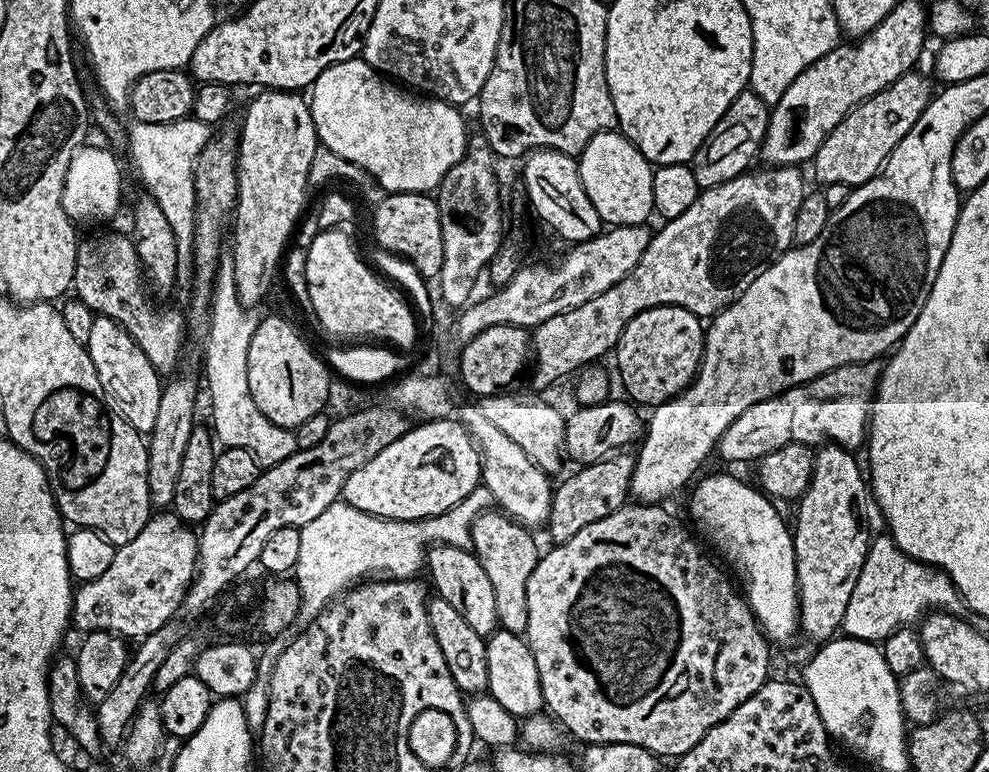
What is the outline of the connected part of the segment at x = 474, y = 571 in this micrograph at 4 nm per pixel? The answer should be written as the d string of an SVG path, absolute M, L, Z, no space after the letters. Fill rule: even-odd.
M433 544L426 557L426 572L432 575L432 584L436 587L435 595L450 602L450 606L454 606L454 610L458 610L458 614L466 618L466 623L479 636L487 638L500 628L494 586L490 583L486 570L482 570L482 562L475 552L449 544Z

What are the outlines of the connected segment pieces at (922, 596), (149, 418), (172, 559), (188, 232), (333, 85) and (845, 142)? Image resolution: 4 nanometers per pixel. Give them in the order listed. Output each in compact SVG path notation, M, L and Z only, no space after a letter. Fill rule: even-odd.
M883 535L869 543L864 569L854 586L854 594L850 594L850 606L846 606L843 635L854 640L883 642L899 628L915 625L929 610L963 617L964 599L943 568L915 560L896 546L891 535Z
M99 314L95 315L90 336L84 345L98 373L105 399L112 405L112 409L130 422L136 432L141 434L152 432L155 419L158 418L163 383L160 373L145 352L137 346L125 328L113 319Z
M160 510L149 515L146 526L138 530L138 535L117 547L114 562L110 562L102 578L83 581L75 589L72 597L72 624L80 627L84 634L114 632L125 638L143 638L169 623L175 617L172 615L181 611L184 594L192 585L196 566L200 563L200 541L197 533L191 530L172 510Z
M179 120L177 124L137 124L127 129L128 152L132 155L132 164L140 175L140 180L145 184L147 195L162 206L162 214L166 214L166 222L170 222L170 230L176 239L176 254L180 258L188 258L192 255L192 231L196 229L196 159L200 157L200 151L208 145L210 139L209 125L201 120Z
M363 58L338 62L322 70L310 89L310 107L317 141L373 176L385 193L431 193L440 187L450 166L457 164L470 147L470 131L464 125L464 116L460 113L463 111L457 105L405 90L381 76Z
M916 70L907 72L878 94L863 100L858 107L851 108L846 118L842 118L842 122L834 126L834 130L822 142L814 157L816 176L821 185L865 184L883 168L894 146L898 146L898 142L906 138L910 126L918 122L922 110L926 110L934 95L934 88L928 85L927 78L918 73Z

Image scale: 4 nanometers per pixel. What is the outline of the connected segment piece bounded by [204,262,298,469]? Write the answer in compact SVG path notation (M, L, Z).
M221 263L216 270L214 287L210 297L210 317L212 316L212 321L208 324L208 345L204 348L204 376L208 379L208 396L212 399L212 422L210 422L210 428L214 433L215 439L219 441L223 447L250 450L250 454L254 454L254 458L260 464L261 469L266 469L274 467L275 464L282 462L286 458L290 458L290 454L294 454L298 449L296 446L296 433L293 429L274 426L274 422L270 422L270 418L266 418L266 414L262 414L262 410L258 410L258 406L254 406L254 398L250 394L250 386L248 385L248 355L250 354L250 338L254 334L257 321L255 319L251 320L251 318L248 317L248 312L249 309L241 304L240 299L238 298L238 290L236 289L236 283L234 282L234 270L232 269L231 263Z

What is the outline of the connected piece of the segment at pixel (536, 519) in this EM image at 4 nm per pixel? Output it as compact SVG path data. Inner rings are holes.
M475 403L464 404L461 408L459 405L458 419L468 429L472 435L472 441L476 443L476 448L480 451L482 486L490 490L495 507L505 516L510 516L525 526L547 525L554 491L553 481L548 481L551 480L549 473L543 472L537 464L530 462L525 452L507 434L502 434L498 426L491 424L486 414L482 414L482 410Z

